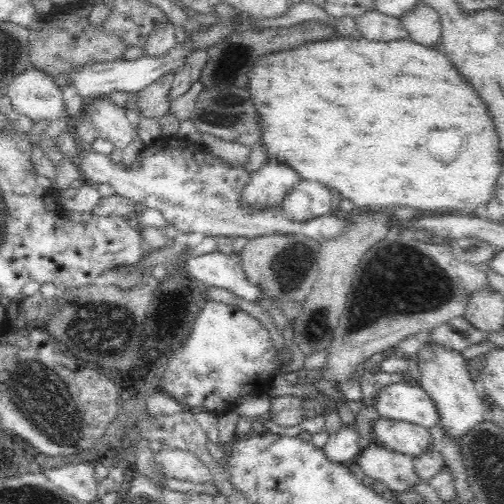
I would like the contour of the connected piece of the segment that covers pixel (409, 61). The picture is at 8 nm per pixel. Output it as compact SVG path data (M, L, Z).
M334 37L318 42L312 41L308 46L304 44L294 50L274 52L270 56L264 56L250 70L252 72L247 74L250 78L248 92L260 116L262 126L260 144L266 146L268 159L276 159L290 166L302 179L318 181L329 189L338 190L343 198L348 198L355 204L357 210L409 206L416 210L440 210L441 214L455 212L460 215L471 215L479 213L492 200L494 186L499 184L497 180L501 173L500 137L484 99L480 98L478 91L460 74L450 59L438 52L435 47L424 46L411 39L378 42L364 37L360 39Z

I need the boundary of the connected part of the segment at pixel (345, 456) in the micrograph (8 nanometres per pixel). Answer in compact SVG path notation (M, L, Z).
M355 424L342 425L329 438L323 447L324 455L334 463L347 465L360 451L358 444L358 427Z

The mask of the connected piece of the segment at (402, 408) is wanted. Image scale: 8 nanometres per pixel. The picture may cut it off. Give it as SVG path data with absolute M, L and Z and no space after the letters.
M392 383L375 394L375 410L382 418L413 422L430 428L439 422L433 400L418 384Z

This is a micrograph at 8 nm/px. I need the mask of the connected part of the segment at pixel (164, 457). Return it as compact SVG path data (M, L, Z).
M164 446L154 453L154 464L158 463L162 467L162 474L167 477L191 483L212 483L211 465L202 463L191 452Z

